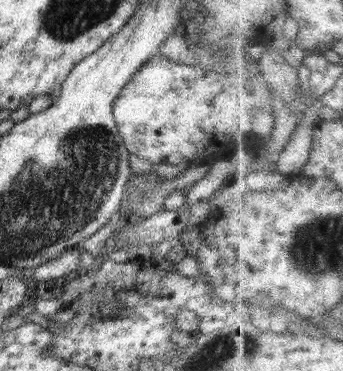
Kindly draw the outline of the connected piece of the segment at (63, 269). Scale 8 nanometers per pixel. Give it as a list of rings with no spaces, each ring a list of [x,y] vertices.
[[[72,247],[60,254],[60,257],[46,261],[32,271],[26,273],[32,285],[37,281],[50,281],[64,276],[74,276],[81,271],[80,250]]]

